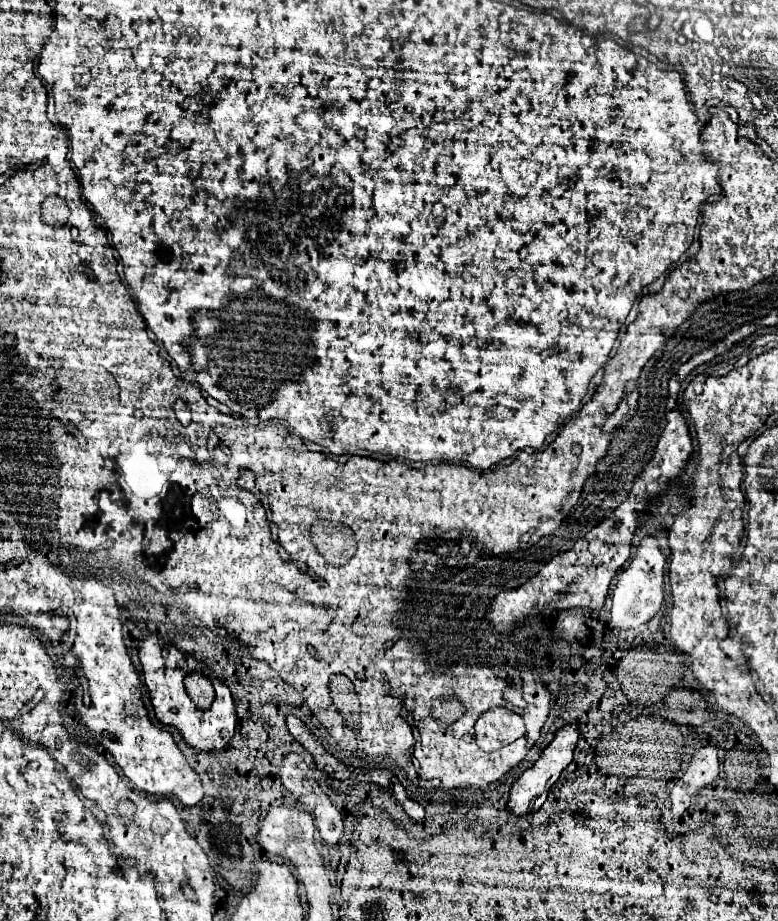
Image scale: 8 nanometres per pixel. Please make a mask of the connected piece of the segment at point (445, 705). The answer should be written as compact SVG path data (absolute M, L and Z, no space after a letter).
M454 693L454 695L440 695L434 703L432 703L432 711L430 717L434 721L438 721L440 725L452 725L458 719L462 719L466 711L464 701Z

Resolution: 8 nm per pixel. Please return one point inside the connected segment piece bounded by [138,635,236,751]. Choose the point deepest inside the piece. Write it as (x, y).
(205, 729)

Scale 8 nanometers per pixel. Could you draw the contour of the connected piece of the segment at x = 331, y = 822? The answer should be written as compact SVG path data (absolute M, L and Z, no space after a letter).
M290 753L280 769L282 785L302 803L304 811L314 817L314 825L320 833L320 839L326 845L336 845L342 837L342 815L332 805L330 797L322 791L314 779L312 769L304 763L298 753Z

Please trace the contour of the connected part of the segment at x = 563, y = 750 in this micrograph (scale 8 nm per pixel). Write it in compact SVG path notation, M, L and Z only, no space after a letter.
M570 723L566 727L562 727L552 743L542 751L540 759L530 767L526 769L512 785L510 789L510 801L508 801L508 809L514 813L514 815L526 815L526 813L532 813L532 811L538 811L542 807L542 803L546 801L548 797L548 791L550 787L558 781L560 773L572 763L572 753L576 749L576 743L578 743L578 737L580 737L580 723Z

